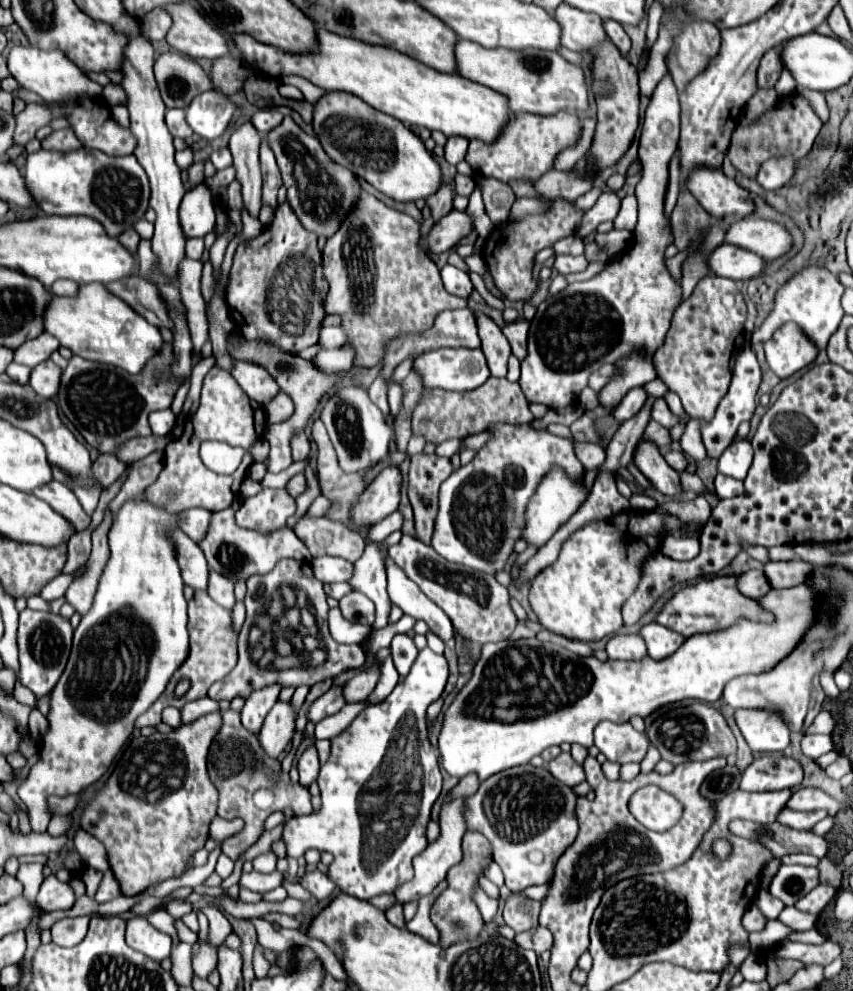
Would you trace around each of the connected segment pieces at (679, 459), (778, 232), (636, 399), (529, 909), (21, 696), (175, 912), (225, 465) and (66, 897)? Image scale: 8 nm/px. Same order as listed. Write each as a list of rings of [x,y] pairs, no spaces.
[[[667,451],[665,453],[665,461],[679,473],[685,471],[685,467],[687,467],[687,459],[685,459],[685,455],[681,451]]]
[[[745,217],[743,221],[735,221],[735,225],[729,227],[725,241],[745,247],[767,261],[787,255],[793,247],[793,237],[783,225],[759,217]]]
[[[635,387],[635,389],[631,389],[631,391],[623,397],[623,401],[613,409],[613,417],[615,417],[615,421],[617,421],[617,423],[623,423],[625,419],[635,417],[637,411],[641,411],[641,407],[645,405],[645,399],[647,399],[647,395],[645,395],[643,387]]]
[[[509,897],[505,903],[505,909],[503,909],[503,919],[515,933],[529,931],[539,925],[537,923],[539,907],[541,907],[541,903],[537,903],[537,901],[523,899],[523,897]]]
[[[15,683],[15,697],[17,697],[17,701],[21,701],[25,705],[35,707],[35,695],[27,687],[23,687],[21,683]]]
[[[169,901],[169,903],[165,905],[165,909],[167,909],[175,919],[181,919],[183,915],[187,915],[187,913],[193,911],[193,905],[187,903],[187,901]]]
[[[205,441],[201,445],[201,459],[215,473],[223,473],[223,475],[235,473],[235,469],[241,463],[241,457],[243,457],[243,449],[231,447],[223,441]]]
[[[49,875],[41,884],[36,903],[43,913],[57,911],[57,909],[67,911],[73,907],[75,897],[73,897],[73,891],[67,883],[61,883],[55,875]]]

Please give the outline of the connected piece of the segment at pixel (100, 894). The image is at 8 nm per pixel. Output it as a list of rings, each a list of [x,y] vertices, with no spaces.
[[[105,871],[103,873],[103,879],[101,879],[101,885],[97,889],[95,901],[97,903],[105,903],[105,901],[111,901],[111,899],[115,899],[119,895],[121,895],[121,891],[119,891],[119,885],[117,885],[113,873],[111,871]]]

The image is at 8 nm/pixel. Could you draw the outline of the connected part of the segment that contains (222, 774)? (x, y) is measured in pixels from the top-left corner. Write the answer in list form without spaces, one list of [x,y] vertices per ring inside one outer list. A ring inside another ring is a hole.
[[[233,709],[221,711],[221,719],[223,725],[219,729],[219,733],[215,735],[211,749],[209,749],[209,777],[215,783],[215,787],[219,789],[219,807],[217,807],[217,815],[223,819],[243,819],[245,827],[227,837],[223,841],[223,853],[231,859],[237,861],[251,845],[255,845],[257,837],[263,833],[263,821],[273,813],[273,811],[281,811],[285,807],[291,807],[295,811],[295,815],[307,815],[313,811],[311,807],[311,795],[307,787],[301,785],[289,785],[289,775],[285,775],[281,771],[281,763],[277,759],[271,759],[263,753],[259,739],[255,733],[249,733],[239,719],[239,713]],[[257,789],[269,789],[273,793],[273,805],[269,809],[259,809],[253,803],[253,793]]]

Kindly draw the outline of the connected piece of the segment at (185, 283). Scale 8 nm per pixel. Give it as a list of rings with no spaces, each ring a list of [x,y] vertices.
[[[193,259],[181,261],[179,291],[181,291],[181,301],[187,309],[187,323],[195,353],[199,353],[203,343],[207,341],[207,317],[205,317],[205,299],[201,295],[201,273],[203,273],[201,261]]]

